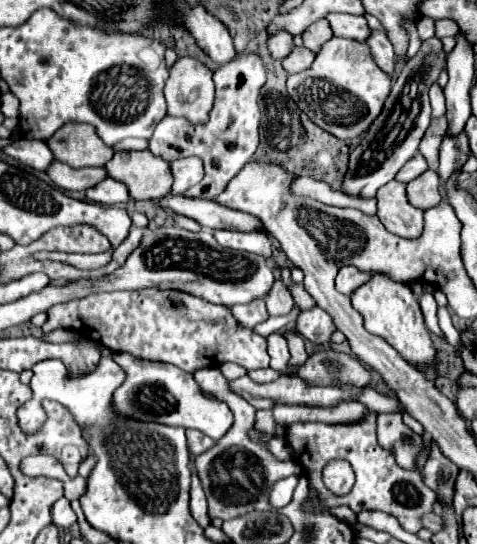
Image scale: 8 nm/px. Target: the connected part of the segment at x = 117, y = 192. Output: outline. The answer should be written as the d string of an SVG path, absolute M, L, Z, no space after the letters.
M106 178L106 180L102 180L102 184L88 188L86 198L90 202L100 202L100 204L122 204L128 200L128 188L126 188L126 184L122 184L114 178Z

